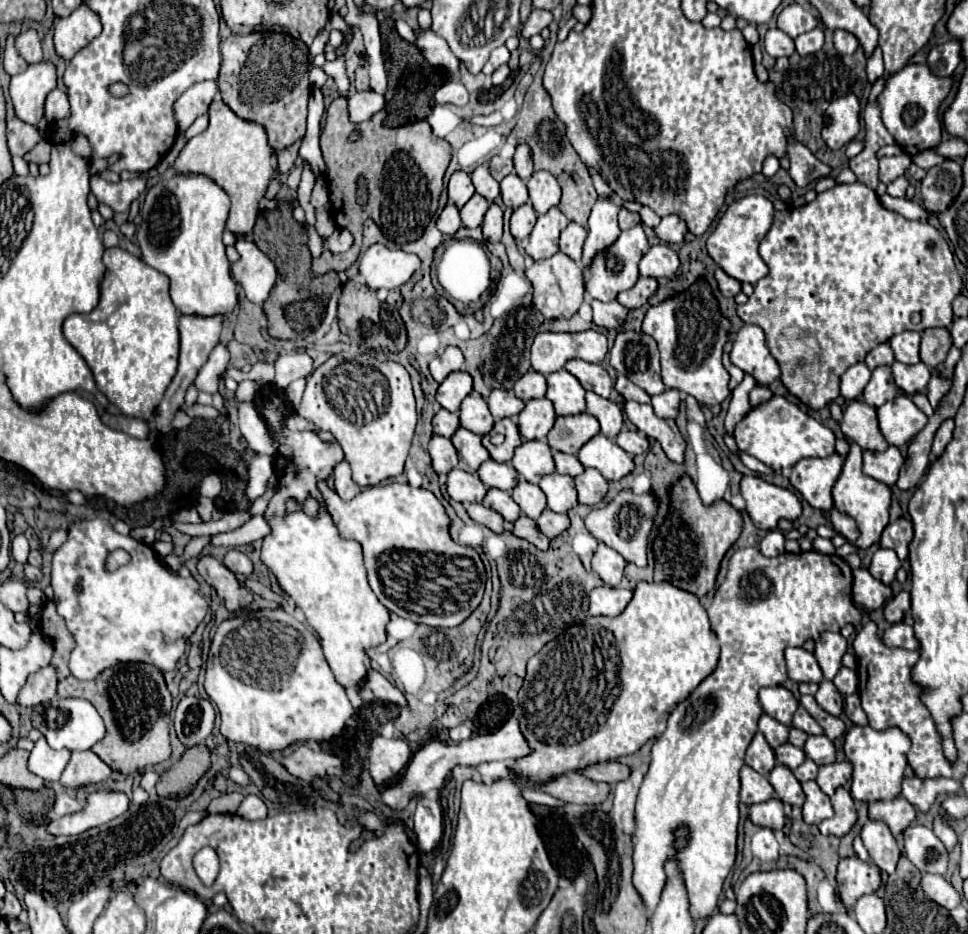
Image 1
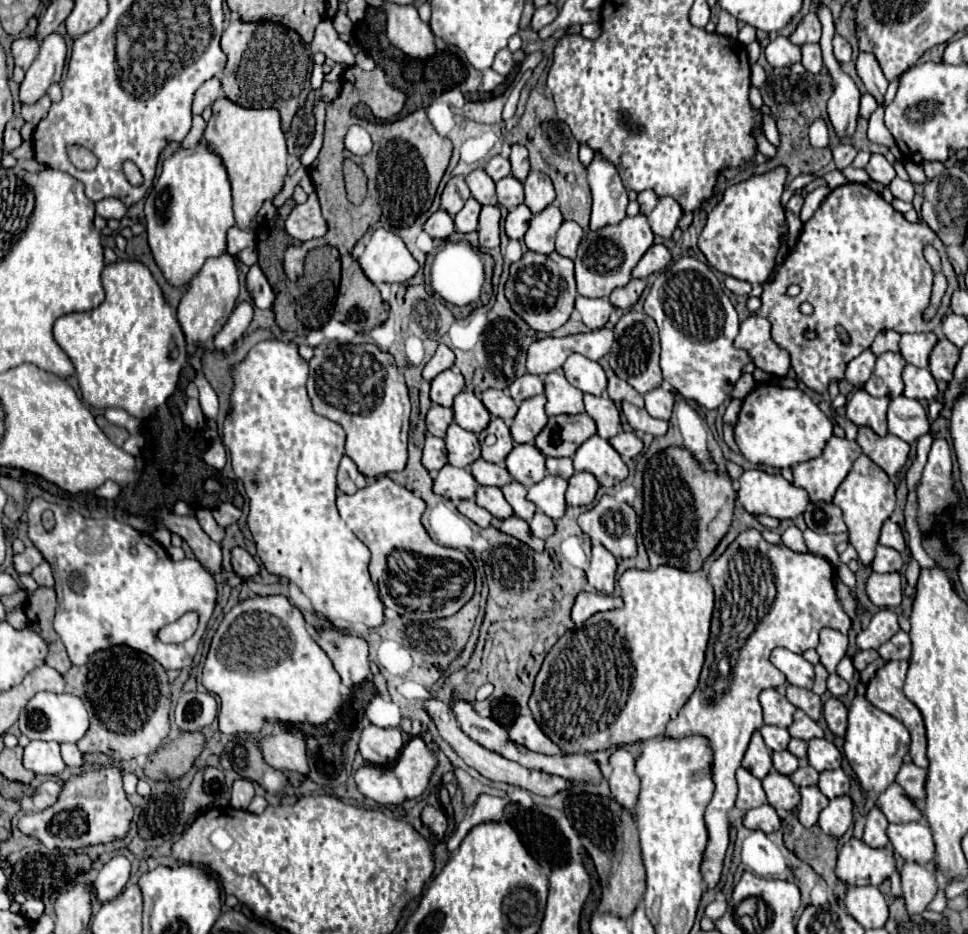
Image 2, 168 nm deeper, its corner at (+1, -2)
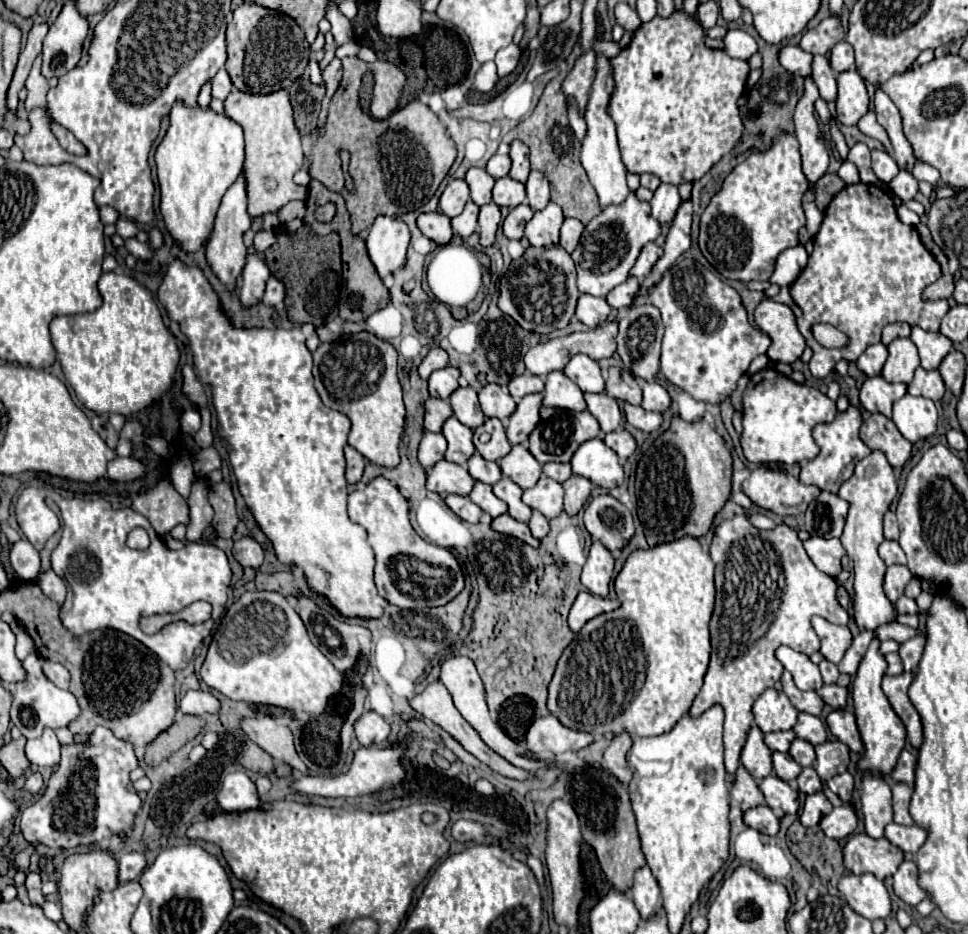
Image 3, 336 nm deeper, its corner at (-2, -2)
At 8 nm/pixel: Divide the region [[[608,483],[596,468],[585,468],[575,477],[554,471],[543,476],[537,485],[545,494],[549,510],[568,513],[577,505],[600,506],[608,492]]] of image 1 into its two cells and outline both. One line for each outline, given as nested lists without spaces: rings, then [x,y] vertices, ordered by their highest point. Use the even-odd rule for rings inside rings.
[[[585,468],[582,474],[574,477],[574,481],[579,505],[600,506],[602,499],[606,496],[609,489],[609,481],[606,481],[602,473],[596,470],[596,468]]]
[[[557,471],[547,474],[537,484],[547,499],[549,510],[558,513],[568,513],[571,508],[579,505],[573,476],[559,474]]]

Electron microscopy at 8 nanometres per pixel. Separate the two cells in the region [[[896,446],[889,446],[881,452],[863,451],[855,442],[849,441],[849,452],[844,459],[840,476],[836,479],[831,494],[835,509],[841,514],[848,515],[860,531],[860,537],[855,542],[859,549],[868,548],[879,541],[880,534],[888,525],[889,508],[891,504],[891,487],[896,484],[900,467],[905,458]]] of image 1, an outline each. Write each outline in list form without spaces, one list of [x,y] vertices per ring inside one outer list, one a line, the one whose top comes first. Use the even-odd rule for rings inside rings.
[[[849,441],[849,452],[844,459],[840,476],[831,490],[835,509],[839,510],[841,514],[850,516],[858,526],[860,537],[856,540],[855,546],[859,549],[868,548],[879,541],[880,534],[889,523],[888,510],[893,495],[891,487],[863,474],[862,467],[863,450],[855,442]]]
[[[888,445],[888,448],[881,452],[863,451],[863,474],[886,486],[894,486],[899,477],[900,467],[905,462],[898,449]]]

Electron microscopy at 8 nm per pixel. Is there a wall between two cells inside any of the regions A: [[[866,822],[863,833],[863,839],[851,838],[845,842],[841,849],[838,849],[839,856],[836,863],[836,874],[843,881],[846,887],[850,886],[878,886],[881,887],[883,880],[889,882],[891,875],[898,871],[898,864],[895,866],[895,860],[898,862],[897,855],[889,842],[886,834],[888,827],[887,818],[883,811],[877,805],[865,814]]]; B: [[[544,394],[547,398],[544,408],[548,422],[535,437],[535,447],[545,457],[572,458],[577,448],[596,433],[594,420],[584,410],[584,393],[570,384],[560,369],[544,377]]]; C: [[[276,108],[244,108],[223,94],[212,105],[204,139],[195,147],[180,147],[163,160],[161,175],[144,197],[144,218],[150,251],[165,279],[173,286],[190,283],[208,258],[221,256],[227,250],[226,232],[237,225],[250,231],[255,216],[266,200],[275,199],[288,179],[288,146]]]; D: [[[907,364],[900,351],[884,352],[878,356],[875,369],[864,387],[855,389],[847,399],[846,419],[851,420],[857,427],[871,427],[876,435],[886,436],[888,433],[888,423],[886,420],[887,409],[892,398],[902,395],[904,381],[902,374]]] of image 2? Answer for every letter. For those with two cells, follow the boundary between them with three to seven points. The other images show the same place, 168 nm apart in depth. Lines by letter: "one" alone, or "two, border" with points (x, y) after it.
A: two, border (862, 841), (873, 847), (890, 847)
B: two, border (584, 412), (573, 414), (559, 413), (548, 417)
C: two, border (205, 139), (208, 146), (220, 157), (227, 172), (231, 186), (232, 212), (236, 224)
D: two, border (863, 389), (866, 389), (875, 396), (890, 395), (892, 397)

